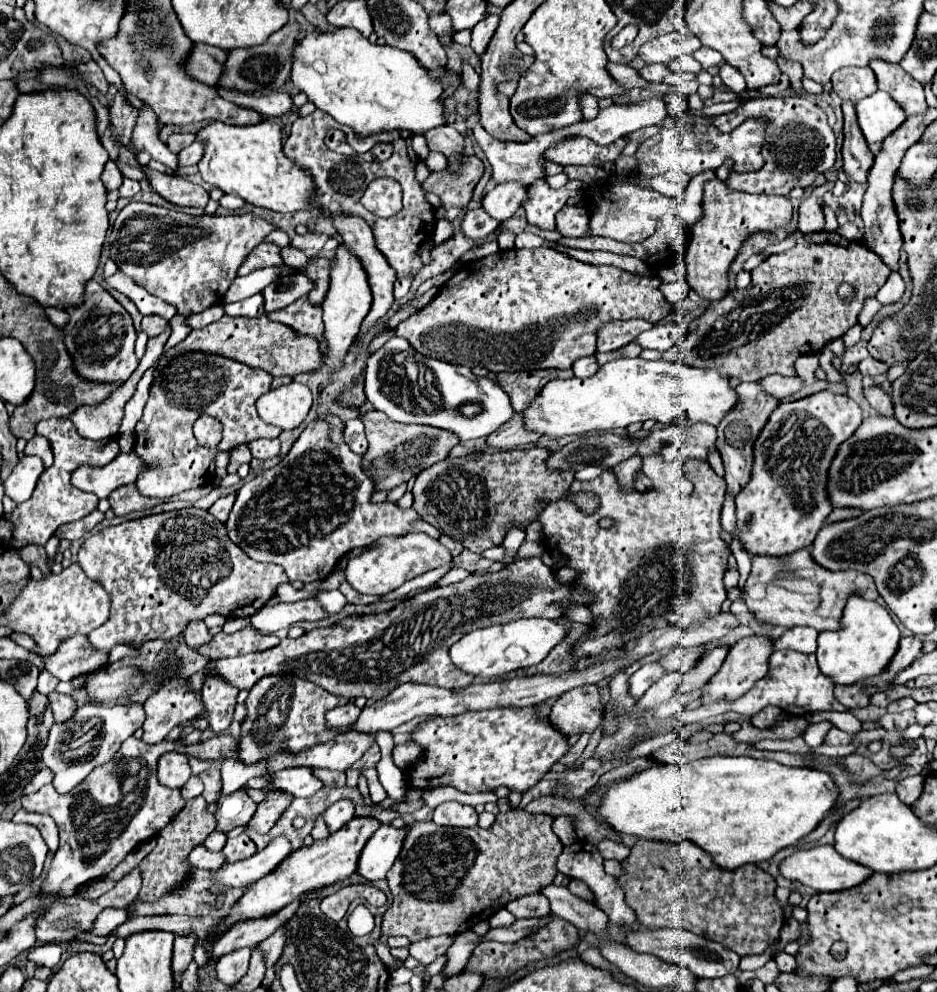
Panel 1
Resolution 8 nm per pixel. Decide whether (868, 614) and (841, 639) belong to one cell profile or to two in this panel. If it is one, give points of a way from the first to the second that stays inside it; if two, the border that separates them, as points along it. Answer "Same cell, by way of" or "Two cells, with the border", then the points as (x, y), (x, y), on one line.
Same cell, by way of (853, 624)

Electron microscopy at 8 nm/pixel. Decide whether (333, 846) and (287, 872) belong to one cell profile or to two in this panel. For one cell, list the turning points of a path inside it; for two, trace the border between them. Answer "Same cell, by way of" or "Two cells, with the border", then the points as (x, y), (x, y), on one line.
Same cell, by way of (328, 857), (296, 870)

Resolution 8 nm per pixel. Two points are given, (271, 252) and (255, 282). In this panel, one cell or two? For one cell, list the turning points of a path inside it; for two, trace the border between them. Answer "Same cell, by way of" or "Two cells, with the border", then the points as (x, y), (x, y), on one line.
Two cells, with the border (238, 277), (248, 276), (249, 274), (251, 274), (251, 272), (266, 267), (276, 268), (278, 271), (278, 277)

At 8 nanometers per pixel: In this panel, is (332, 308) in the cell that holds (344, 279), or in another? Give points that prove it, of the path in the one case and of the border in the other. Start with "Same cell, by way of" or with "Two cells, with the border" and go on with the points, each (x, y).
Same cell, by way of (339, 292)

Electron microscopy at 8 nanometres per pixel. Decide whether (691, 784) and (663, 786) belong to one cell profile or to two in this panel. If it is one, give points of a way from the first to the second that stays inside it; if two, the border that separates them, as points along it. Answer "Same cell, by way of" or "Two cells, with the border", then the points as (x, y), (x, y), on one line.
Same cell, by way of (677, 780)

